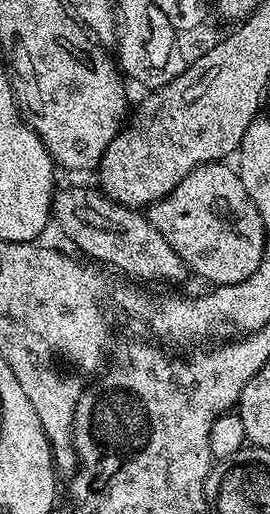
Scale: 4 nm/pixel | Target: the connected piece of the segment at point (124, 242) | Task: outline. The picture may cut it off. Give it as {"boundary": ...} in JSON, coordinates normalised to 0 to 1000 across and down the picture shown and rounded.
{"boundary":[[[337,366],[226,368],[193,383],[196,434],[215,434],[219,447],[307,490],[307,500],[367,516],[411,514],[511,545],[674,545],[696,537],[681,508],[522,411],[463,405]]]}

